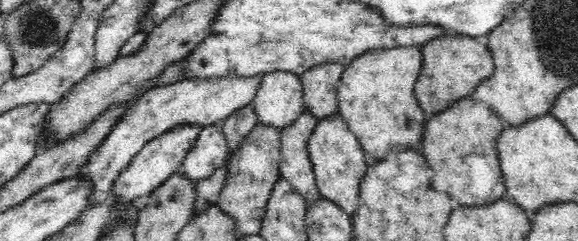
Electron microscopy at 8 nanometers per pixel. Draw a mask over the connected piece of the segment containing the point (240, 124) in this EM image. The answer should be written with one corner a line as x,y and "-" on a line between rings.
246,104
244,108
236,110
234,114
230,114
224,120
215,122
215,125
224,131
228,141
228,156
240,146
240,143
257,122
258,117
253,104

